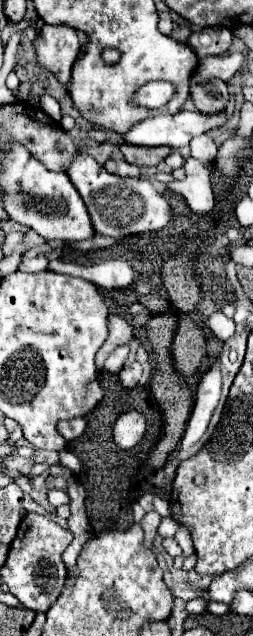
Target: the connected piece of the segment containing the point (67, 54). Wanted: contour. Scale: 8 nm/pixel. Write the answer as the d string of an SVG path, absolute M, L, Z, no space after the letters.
M44 26L36 40L34 50L38 64L52 72L62 84L68 84L72 64L80 52L80 40L74 28L68 26Z

